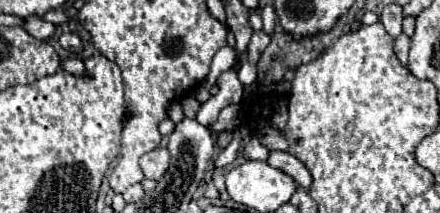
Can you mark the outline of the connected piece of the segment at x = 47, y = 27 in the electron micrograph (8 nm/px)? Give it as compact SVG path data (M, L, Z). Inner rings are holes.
M30 16L24 20L24 28L38 40L48 40L54 36L56 26L50 22L44 22L40 16Z

